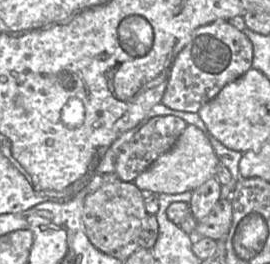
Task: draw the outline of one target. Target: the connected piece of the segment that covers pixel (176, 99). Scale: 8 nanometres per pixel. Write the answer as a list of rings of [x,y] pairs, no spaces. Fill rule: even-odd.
[[[218,19],[198,27],[178,53],[161,103],[170,109],[198,112],[229,82],[252,68],[253,45],[249,38],[227,20]]]

